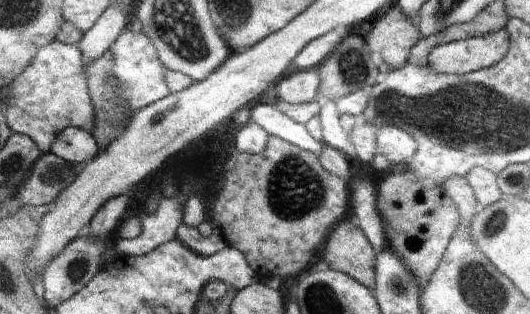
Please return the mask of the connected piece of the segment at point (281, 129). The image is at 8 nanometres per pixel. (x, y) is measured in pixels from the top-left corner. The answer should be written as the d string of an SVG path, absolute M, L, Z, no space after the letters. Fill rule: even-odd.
M260 102L250 110L250 114L251 122L258 123L269 136L278 137L287 143L294 143L294 146L308 153L314 153L317 158L320 157L320 153L324 153L323 142L314 139L304 125L288 119L274 105Z

